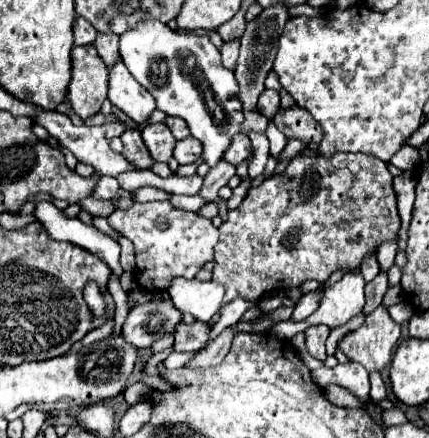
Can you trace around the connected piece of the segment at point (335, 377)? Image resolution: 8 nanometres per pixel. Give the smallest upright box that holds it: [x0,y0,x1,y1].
[311,363,369,399]

